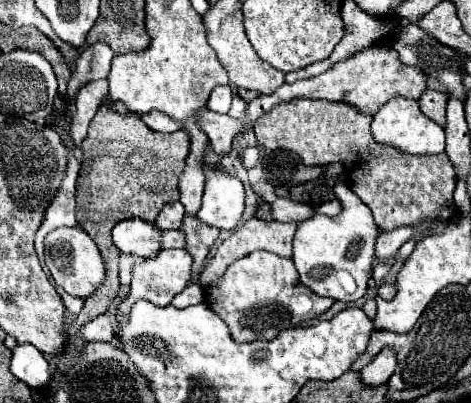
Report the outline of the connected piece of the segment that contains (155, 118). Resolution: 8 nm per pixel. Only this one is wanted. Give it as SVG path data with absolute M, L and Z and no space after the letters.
M148 112L148 114L140 114L142 122L152 128L154 132L176 132L176 130L182 130L184 128L184 122L178 122L178 120L172 120L170 116L164 116L162 112Z

